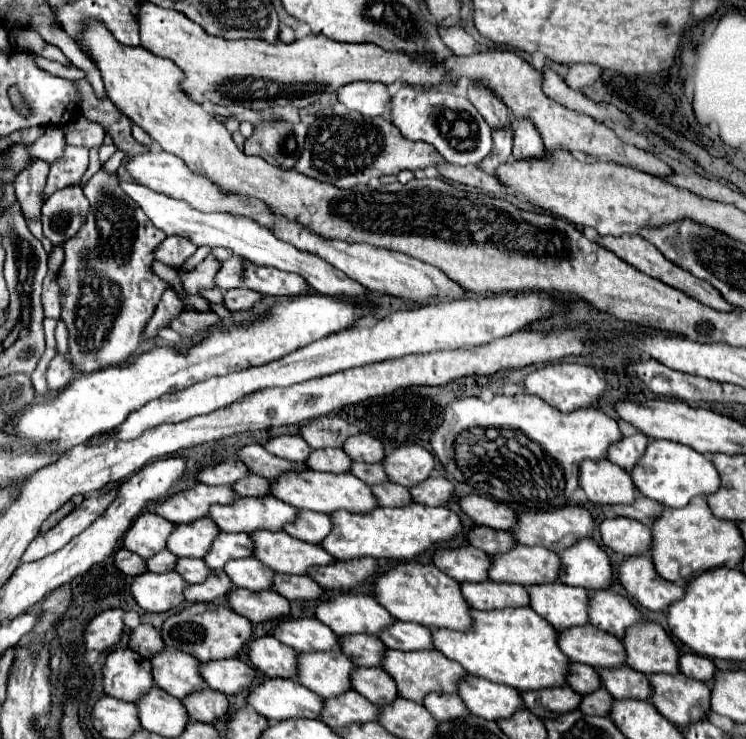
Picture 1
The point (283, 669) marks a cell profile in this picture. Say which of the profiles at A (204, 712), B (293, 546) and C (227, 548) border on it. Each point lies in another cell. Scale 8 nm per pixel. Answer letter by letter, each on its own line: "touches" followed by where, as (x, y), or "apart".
A: apart
B: apart
C: apart

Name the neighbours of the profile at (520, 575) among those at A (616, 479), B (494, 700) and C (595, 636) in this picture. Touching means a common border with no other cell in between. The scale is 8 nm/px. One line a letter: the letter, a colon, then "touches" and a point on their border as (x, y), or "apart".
A: apart
B: apart
C: apart

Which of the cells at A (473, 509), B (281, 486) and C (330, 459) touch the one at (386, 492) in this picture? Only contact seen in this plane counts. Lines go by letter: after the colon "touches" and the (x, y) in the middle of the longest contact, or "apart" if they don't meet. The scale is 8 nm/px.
A: apart
B: touches (373, 495)
C: apart

